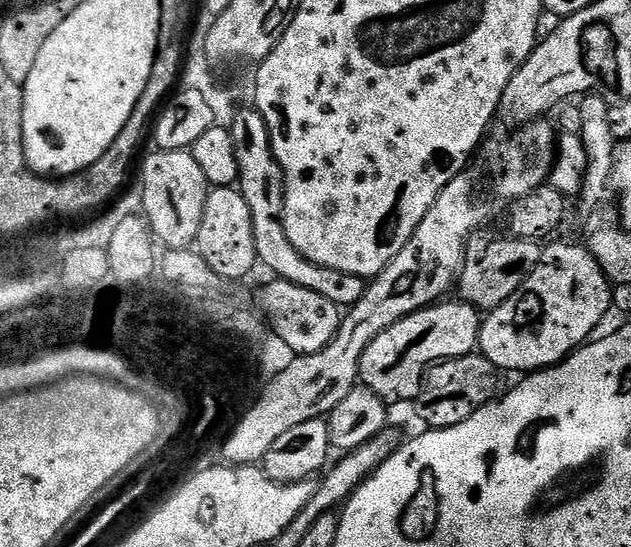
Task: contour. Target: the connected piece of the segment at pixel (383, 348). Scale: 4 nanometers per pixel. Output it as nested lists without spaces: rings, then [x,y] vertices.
[[[442,300],[434,305],[425,307],[424,310],[417,310],[414,314],[409,314],[401,318],[391,328],[387,328],[363,352],[359,369],[360,385],[366,386],[371,392],[375,392],[380,398],[393,402],[412,403],[416,399],[421,380],[426,370],[438,362],[445,362],[449,358],[462,358],[474,353],[478,349],[481,341],[482,315],[477,307],[469,302],[460,300]]]

